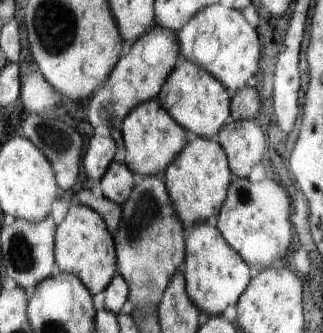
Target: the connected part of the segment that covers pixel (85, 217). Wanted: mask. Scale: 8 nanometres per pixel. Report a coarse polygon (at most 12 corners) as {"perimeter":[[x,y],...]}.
{"perimeter":[[74,201],[54,259],[95,296],[117,270],[100,214]]}

